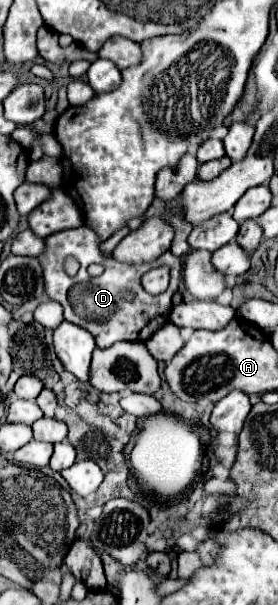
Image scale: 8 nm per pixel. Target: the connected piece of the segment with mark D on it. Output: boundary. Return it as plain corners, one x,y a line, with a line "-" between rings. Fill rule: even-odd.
88,227
68,229
68,231
60,231
60,233
46,237
46,249
40,255
46,293
50,299
58,301
64,307
66,321
94,335
96,345
100,349
106,349
118,341
146,341
150,339
150,335
154,335
154,331
162,329
166,323
166,315
172,309
172,295
178,289
180,279
182,279
182,259
166,251
150,263
128,265
128,263
118,263
112,257
104,257
100,251
100,243
102,243
100,237
-
66,257
74,257
80,263
80,269
74,277
68,277
64,269
-
90,263
102,263
104,273
100,277
90,277
86,271
-
156,263
170,265
170,285
160,295
148,295
140,285
140,277
148,269
156,267
-
124,293
132,293
134,297
124,299

